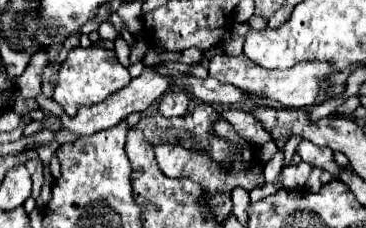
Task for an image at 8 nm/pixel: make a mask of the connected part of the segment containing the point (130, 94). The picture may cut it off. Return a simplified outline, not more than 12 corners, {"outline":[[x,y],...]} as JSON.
{"outline":[[145,67],[121,93],[81,107],[69,119],[42,93],[36,101],[55,111],[79,135],[115,127],[145,111],[169,89],[173,77]]}

